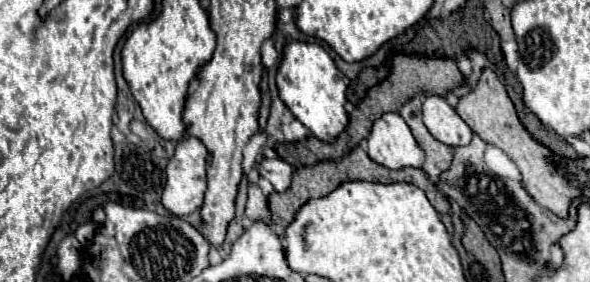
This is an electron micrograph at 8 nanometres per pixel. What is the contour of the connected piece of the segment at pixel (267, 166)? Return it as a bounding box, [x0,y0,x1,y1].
[259,158,295,192]

